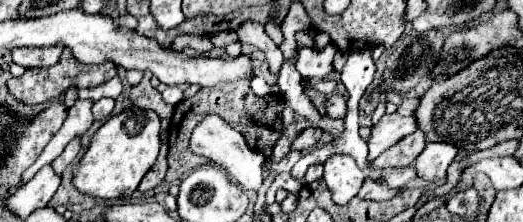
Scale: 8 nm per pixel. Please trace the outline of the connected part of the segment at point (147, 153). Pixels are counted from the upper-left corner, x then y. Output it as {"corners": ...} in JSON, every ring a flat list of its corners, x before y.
{"corners":[[128,108,108,118,92,136,92,142,74,168,74,184,80,192,96,198,130,196,144,174,152,168,160,150,160,118,154,110]]}

